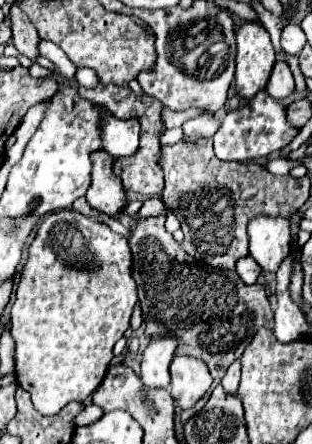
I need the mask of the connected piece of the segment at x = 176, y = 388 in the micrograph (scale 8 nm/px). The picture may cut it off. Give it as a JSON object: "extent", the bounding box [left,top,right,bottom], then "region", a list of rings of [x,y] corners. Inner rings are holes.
{"extent":[171,356,213,410],"region":[[[175,356],[171,366],[171,396],[181,410],[191,408],[209,390],[213,378],[205,362],[189,356]]]}

